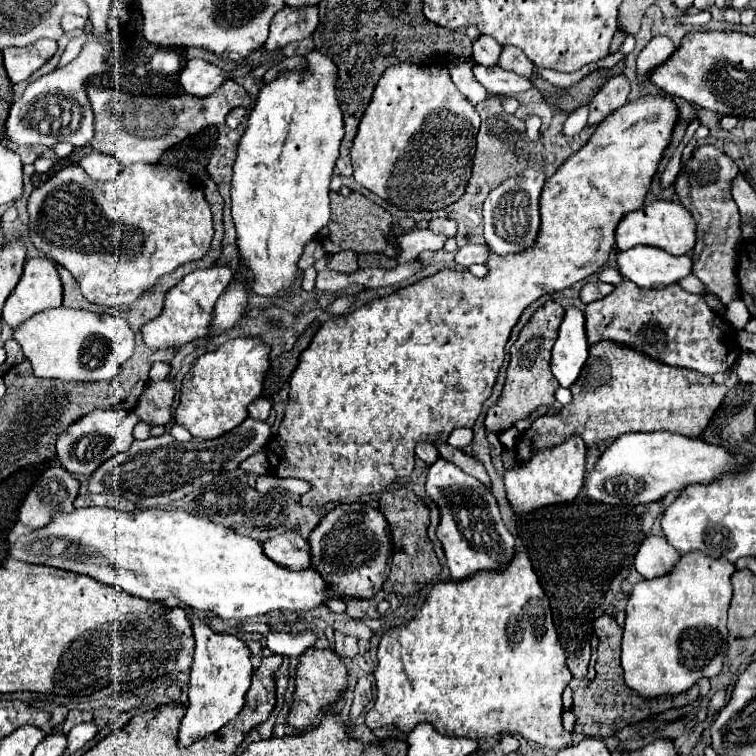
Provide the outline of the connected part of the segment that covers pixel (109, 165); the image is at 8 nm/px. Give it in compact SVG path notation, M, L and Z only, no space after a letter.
M97 151L83 157L79 161L79 165L91 179L97 179L97 181L111 181L123 169L115 157L111 157L107 153L97 153Z

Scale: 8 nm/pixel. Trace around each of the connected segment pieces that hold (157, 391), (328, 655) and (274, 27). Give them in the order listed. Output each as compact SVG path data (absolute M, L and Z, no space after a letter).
M171 377L163 381L149 381L135 407L137 417L151 425L167 425L171 419L171 403L175 393L177 389Z
M331 649L305 651L299 657L299 663L295 669L295 693L293 693L293 703L287 713L285 725L293 727L293 729L311 727L323 709L327 709L329 705L337 703L343 697L345 689L347 689L347 667L335 651L331 651Z
M283 7L271 19L271 31L265 41L265 51L283 49L293 41L309 37L319 25L317 7Z

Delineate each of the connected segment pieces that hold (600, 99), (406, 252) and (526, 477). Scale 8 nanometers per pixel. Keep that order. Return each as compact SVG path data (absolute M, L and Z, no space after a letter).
M617 75L609 79L601 91L593 97L589 105L589 125L597 127L607 115L611 115L615 109L623 107L629 95L629 79L625 75Z
M413 229L407 231L405 235L399 235L395 245L399 247L399 257L397 263L409 263L413 261L421 251L441 251L445 245L447 237L445 235L437 235L431 229Z
M573 435L571 439L553 449L539 451L539 455L535 455L535 459L531 459L527 467L505 471L505 495L513 515L519 517L537 511L539 507L573 501L583 489L583 479L585 479L585 443L579 435Z

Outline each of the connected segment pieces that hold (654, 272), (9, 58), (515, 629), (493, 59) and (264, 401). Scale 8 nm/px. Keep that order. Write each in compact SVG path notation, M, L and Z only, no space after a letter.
M631 247L617 253L617 263L621 275L643 289L673 285L693 271L693 261L687 255L675 257L657 247Z
M39 39L27 47L9 47L3 51L5 71L11 83L21 83L29 79L41 65L45 65L57 51L57 41Z
M517 553L515 559L511 561L511 567L507 567L503 571L485 571L485 573L479 573L477 577L471 577L471 579L465 579L465 581L447 581L447 583L435 585L431 589L425 605L421 607L421 611L415 615L415 619L411 619L409 623L405 623L401 627L395 627L393 631L389 631L381 637L377 657L379 657L379 663L377 663L377 669L375 669L377 699L375 699L375 705L365 715L365 725L371 731L375 731L379 727L385 727L385 725L393 725L399 731L409 733L419 723L431 723L443 735L469 737L469 739L475 739L475 741L481 739L481 737L511 733L511 735L523 737L523 739L533 741L539 747L547 747L547 749L565 749L565 747L571 745L571 733L567 733L561 725L561 713L563 713L561 695L563 695L563 687L573 679L573 675L569 673L569 669L565 665L565 653L563 653L563 647L559 643L557 631L553 627L549 599L545 597L545 593L539 585L539 579L537 579L537 575L531 567L531 561L523 553Z
M481 35L475 43L473 43L473 59L479 63L479 65L485 65L485 67L493 67L499 63L499 55L501 55L501 45L487 37L487 35Z
M257 397L251 405L249 405L249 415L255 417L255 419L267 419L269 417L269 411L271 411L271 399L267 397Z

